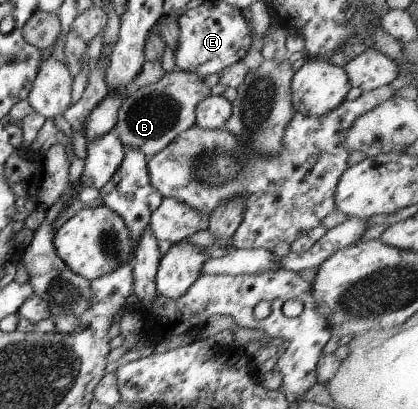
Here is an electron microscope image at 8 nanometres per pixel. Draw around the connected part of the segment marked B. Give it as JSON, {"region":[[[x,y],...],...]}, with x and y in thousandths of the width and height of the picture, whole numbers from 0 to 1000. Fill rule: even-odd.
{"region":[[[416,161],[407,176],[392,176],[378,200],[323,218],[282,262],[268,323],[297,359],[333,367],[354,391],[431,323],[467,303],[469,257],[502,232],[502,213],[481,191]]]}

